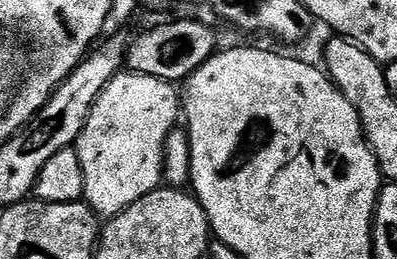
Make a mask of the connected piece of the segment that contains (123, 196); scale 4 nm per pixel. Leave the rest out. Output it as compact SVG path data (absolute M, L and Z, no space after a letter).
M126 70L107 83L95 99L77 141L85 178L83 200L100 218L121 214L163 180L166 139L181 120L181 92L172 81Z

